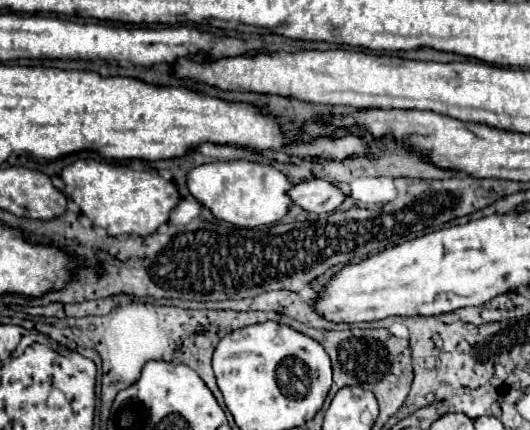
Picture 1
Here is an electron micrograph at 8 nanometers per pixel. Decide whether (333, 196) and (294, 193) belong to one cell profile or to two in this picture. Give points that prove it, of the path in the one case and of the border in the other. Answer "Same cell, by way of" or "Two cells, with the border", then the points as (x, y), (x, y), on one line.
Same cell, by way of (332, 191)

